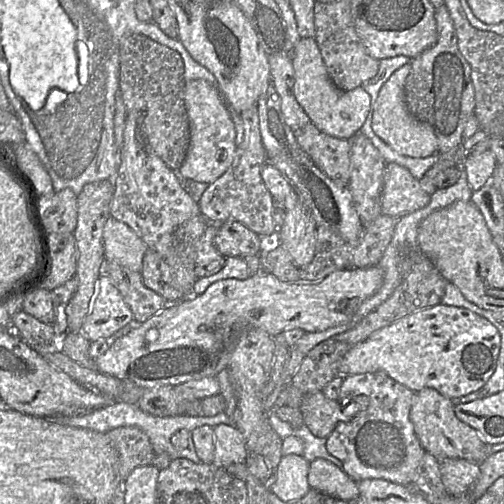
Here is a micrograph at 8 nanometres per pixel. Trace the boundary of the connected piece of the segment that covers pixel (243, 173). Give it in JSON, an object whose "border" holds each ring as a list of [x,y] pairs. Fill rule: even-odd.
{"border":[[[256,108],[239,113],[244,127],[244,139],[238,145],[230,168],[214,182],[199,198],[201,213],[208,221],[218,224],[227,220],[243,223],[255,233],[268,236],[280,233],[285,209],[277,209],[273,196],[262,179],[263,166],[269,162],[268,153],[263,145]]]}

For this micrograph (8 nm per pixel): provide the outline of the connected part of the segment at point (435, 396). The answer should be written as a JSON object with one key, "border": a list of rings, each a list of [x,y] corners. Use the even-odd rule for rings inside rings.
{"border":[[[423,388],[414,392],[410,419],[421,446],[439,462],[448,458],[460,458],[481,464],[488,455],[488,445],[483,442],[475,429],[457,418],[454,406],[453,400],[433,388]]]}

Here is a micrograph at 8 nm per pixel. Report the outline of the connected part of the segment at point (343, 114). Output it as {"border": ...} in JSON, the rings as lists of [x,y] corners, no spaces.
{"border":[[[302,37],[291,55],[295,82],[293,93],[310,121],[322,132],[337,138],[350,139],[363,125],[372,106],[370,95],[361,87],[341,90],[335,86],[324,64],[314,38]]]}

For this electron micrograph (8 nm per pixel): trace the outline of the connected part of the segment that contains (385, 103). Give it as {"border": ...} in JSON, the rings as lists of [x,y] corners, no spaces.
{"border":[[[408,63],[395,71],[383,84],[372,107],[371,127],[377,136],[398,153],[424,158],[436,153],[438,141],[432,127],[414,118],[407,109],[404,85],[410,71],[411,65]]]}

